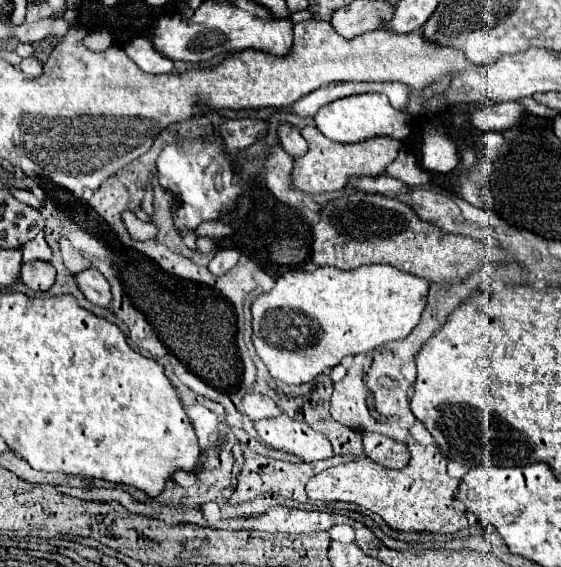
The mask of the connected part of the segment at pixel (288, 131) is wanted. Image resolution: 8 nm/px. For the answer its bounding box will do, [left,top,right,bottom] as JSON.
[278,124,308,158]

